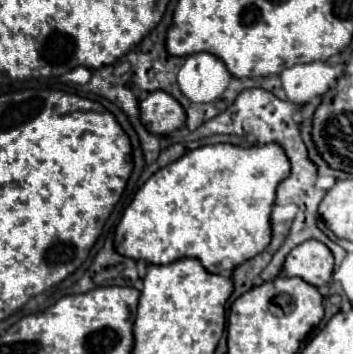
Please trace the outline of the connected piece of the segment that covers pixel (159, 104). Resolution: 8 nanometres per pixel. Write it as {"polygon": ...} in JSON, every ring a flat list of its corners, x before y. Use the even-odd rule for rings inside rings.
{"polygon":[[157,90,141,100,141,122,151,134,167,136,185,124,183,106,167,92]]}

